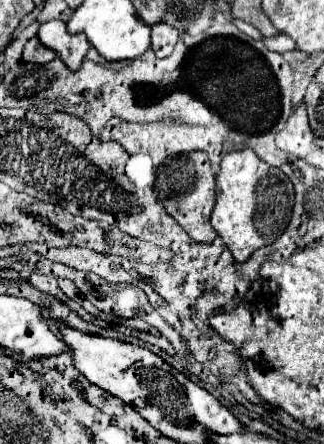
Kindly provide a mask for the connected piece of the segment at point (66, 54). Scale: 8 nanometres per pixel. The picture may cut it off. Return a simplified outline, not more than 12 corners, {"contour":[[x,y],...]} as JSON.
{"contour":[[47,21],[39,41],[79,71],[89,51],[83,35],[71,37],[63,21]]}

